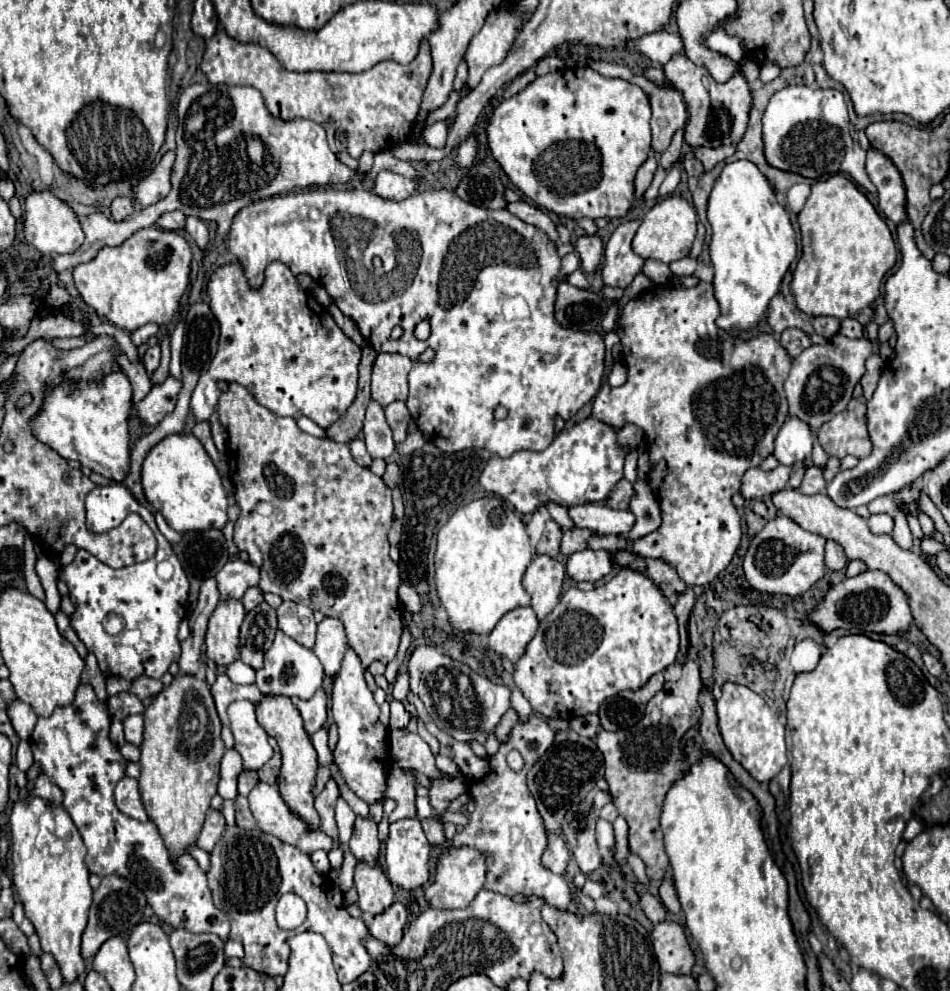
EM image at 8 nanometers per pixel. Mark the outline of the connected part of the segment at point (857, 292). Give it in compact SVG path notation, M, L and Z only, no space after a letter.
M841 173L811 187L807 205L797 221L801 227L801 257L791 281L797 307L809 317L857 317L861 309L879 297L881 283L897 259L885 221L869 199Z

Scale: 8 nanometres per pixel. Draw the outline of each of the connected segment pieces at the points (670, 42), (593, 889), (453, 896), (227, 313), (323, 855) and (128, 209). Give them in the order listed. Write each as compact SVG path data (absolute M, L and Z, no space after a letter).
M661 31L661 33L643 35L641 39L635 39L635 41L631 41L631 39L625 41L625 49L631 53L641 53L655 63L665 65L675 53L683 51L683 43L681 43L679 35Z
M587 879L587 883L583 885L583 893L585 893L587 897L591 897L591 899L599 899L599 897L605 895L605 885L603 885L601 881L591 881L591 879Z
M449 847L449 853L441 853L439 857L435 883L427 887L425 897L429 905L437 909L463 909L483 889L483 883L485 883L485 857L469 847L461 847L461 849Z
M237 261L219 267L209 281L211 311L219 323L219 349L211 361L211 367L201 375L195 393L191 397L191 411L195 421L209 421L213 407L221 395L217 381L235 381L253 395L253 399L265 409L299 419L309 417L319 427L329 429L353 403L357 395L357 369L361 361L361 349L337 327L325 307L315 297L299 289L295 275L283 263L272 262L265 270L265 281L261 289L251 289Z
M313 851L311 853L311 859L313 859L313 863L315 863L315 867L317 867L317 871L321 875L327 875L329 873L331 865L329 865L329 859L327 859L327 851Z
M117 197L111 203L111 215L113 215L115 221L121 221L121 219L127 219L129 215L133 215L133 203L131 203L131 199Z

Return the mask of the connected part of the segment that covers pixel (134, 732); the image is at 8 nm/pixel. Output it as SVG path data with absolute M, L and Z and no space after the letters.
M129 715L129 719L123 719L123 727L125 739L139 747L143 741L143 715Z

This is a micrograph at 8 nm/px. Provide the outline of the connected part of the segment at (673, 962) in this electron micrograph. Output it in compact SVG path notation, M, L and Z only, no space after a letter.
M657 923L653 933L653 949L657 955L657 963L663 973L673 975L689 975L695 965L693 951L689 949L687 937L677 923Z

